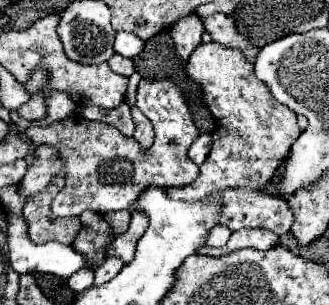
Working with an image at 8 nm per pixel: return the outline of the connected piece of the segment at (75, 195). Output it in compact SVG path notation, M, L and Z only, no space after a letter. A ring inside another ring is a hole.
M143 80L137 92L137 108L151 120L155 130L155 142L147 154L141 154L141 148L133 138L125 138L119 130L105 122L85 120L77 112L69 114L61 122L53 122L51 126L27 128L25 134L31 144L51 144L63 158L65 186L53 200L55 216L79 216L85 210L129 210L129 206L133 206L133 198L137 198L141 188L149 184L171 188L191 184L197 178L199 166L189 160L187 150L199 136L199 130L191 120L181 90L169 80Z

